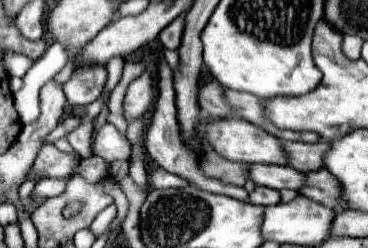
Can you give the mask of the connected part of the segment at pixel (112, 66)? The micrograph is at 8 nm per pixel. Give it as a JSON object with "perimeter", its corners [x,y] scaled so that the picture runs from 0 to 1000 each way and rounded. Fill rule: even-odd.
{"perimeter":[[[315,230],[299,238],[293,250],[293,262],[288,266],[293,286],[293,327],[288,331],[283,355],[283,367],[291,383],[296,383],[323,335],[332,306],[337,254],[337,242],[329,242],[326,234],[326,258],[321,258],[321,234]]]}

